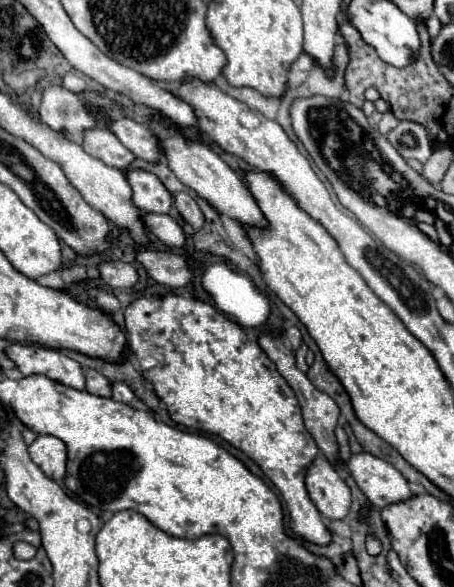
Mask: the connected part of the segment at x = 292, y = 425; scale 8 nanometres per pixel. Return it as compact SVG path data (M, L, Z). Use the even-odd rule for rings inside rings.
M174 294L156 300L138 298L126 308L124 316L130 350L140 360L144 378L154 384L154 390L158 398L166 404L172 420L192 430L216 434L228 444L242 450L248 458L258 462L262 472L280 490L290 512L290 528L294 530L294 534L312 544L330 544L332 532L322 522L320 512L314 508L304 486L306 470L318 456L318 446L316 442L312 442L312 436L302 422L296 394L280 376L274 362L262 352L258 342L248 340L244 330L236 322L220 314L214 306Z

